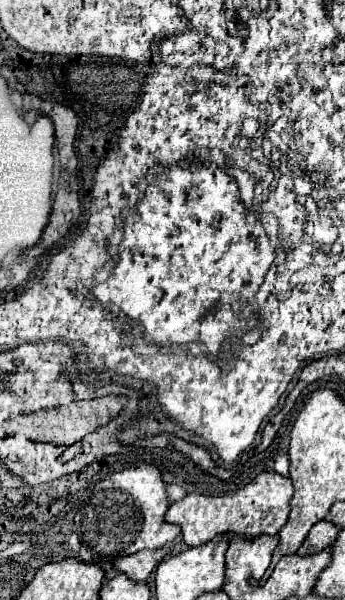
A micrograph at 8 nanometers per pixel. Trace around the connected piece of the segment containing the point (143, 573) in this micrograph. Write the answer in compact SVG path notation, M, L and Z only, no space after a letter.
M160 548L160 550L140 550L136 554L130 556L122 556L114 562L114 566L120 572L126 572L132 580L136 582L144 582L150 572L168 556L168 548Z

